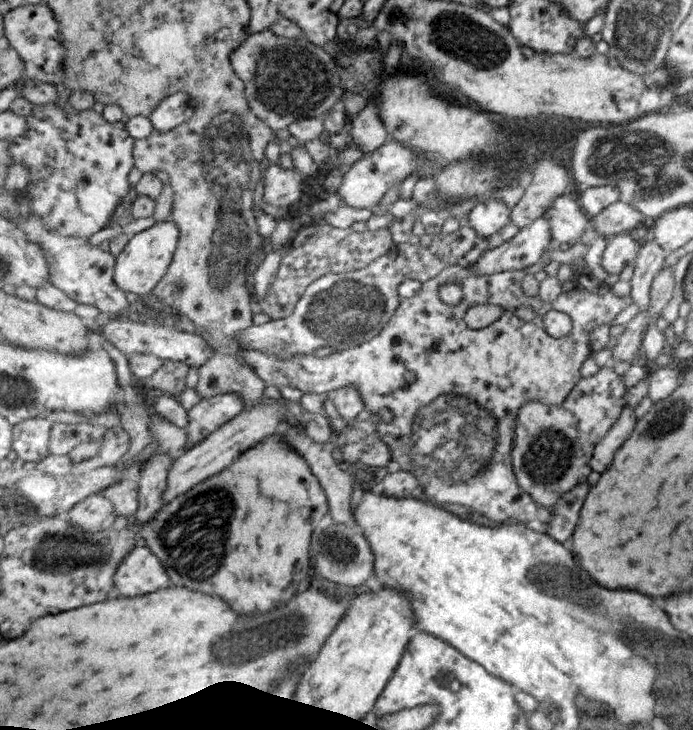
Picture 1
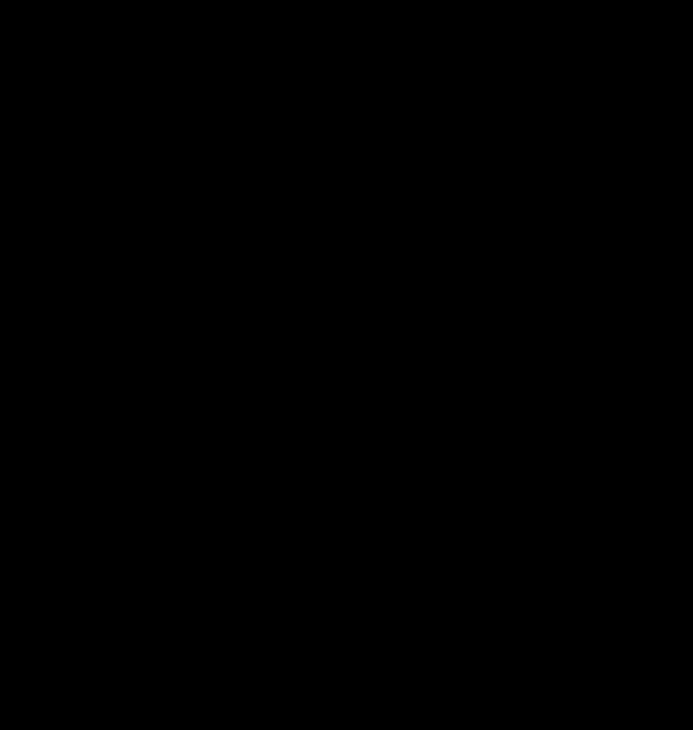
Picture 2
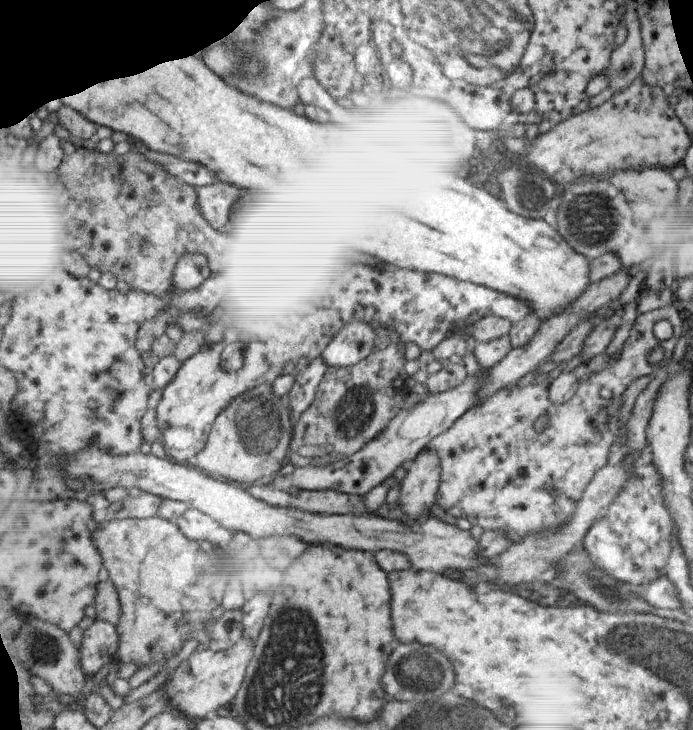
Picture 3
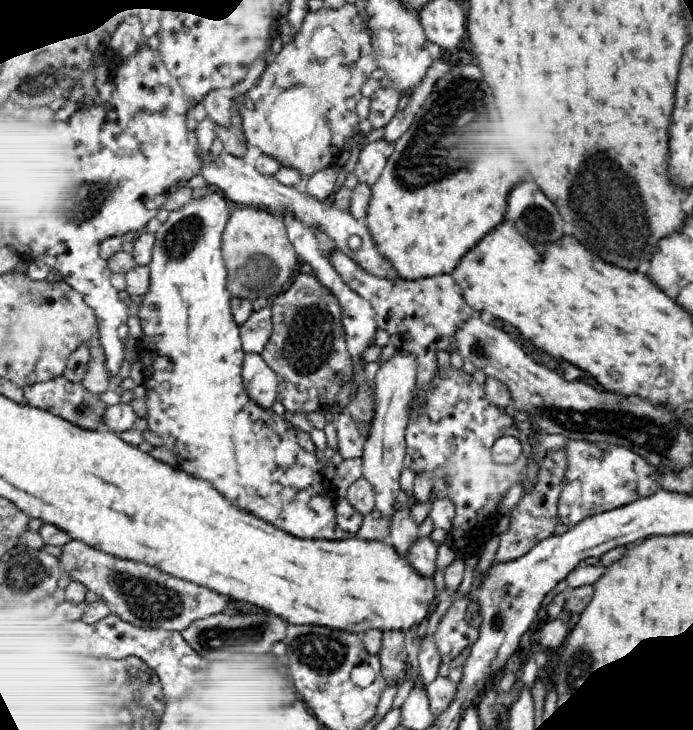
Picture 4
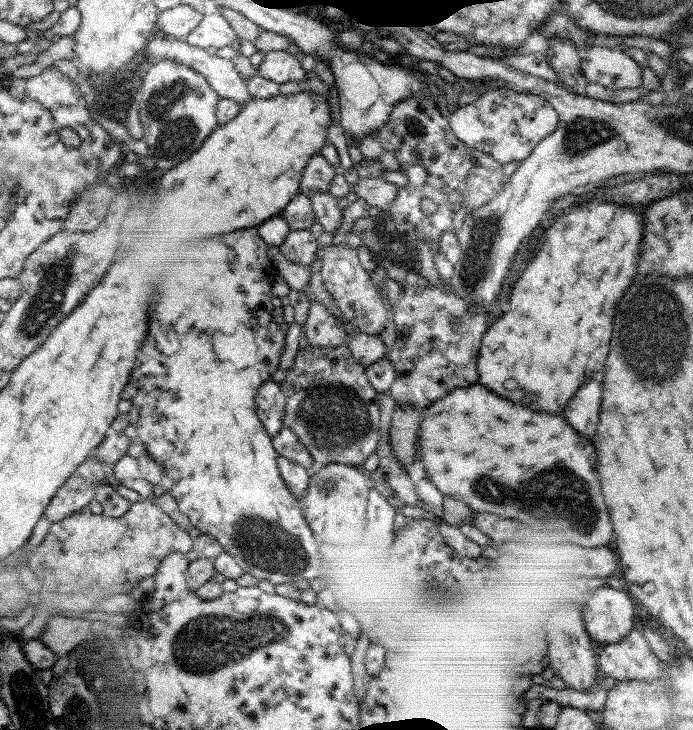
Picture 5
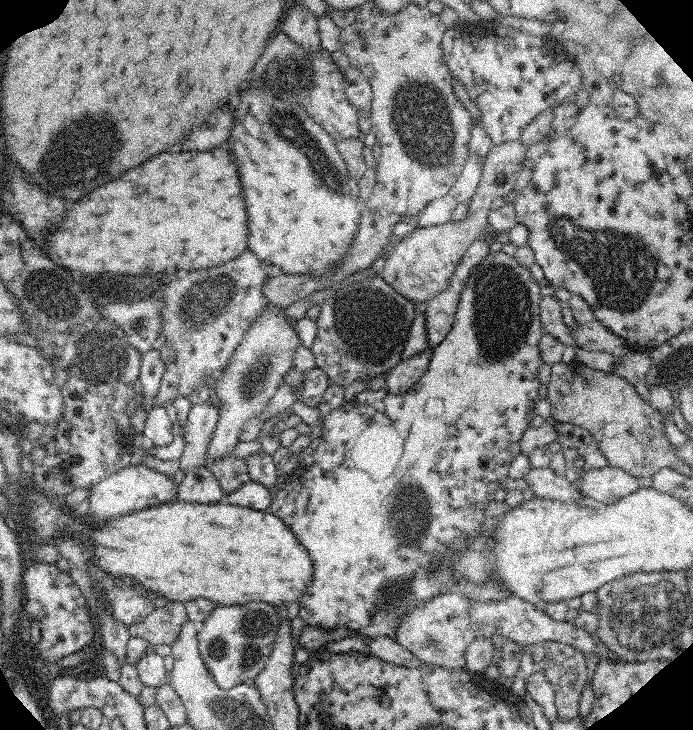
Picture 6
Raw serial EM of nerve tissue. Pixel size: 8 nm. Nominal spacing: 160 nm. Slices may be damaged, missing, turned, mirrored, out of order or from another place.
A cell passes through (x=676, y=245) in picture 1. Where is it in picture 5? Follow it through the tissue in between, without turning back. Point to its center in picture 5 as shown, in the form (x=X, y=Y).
(x=215, y=31)

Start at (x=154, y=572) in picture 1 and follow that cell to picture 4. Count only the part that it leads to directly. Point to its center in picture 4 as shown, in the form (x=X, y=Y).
(x=444, y=19)

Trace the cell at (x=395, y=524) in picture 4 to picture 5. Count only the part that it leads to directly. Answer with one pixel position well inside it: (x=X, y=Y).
(x=329, y=212)

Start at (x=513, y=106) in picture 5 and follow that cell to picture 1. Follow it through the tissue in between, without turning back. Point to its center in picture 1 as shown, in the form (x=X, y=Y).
(x=554, y=450)

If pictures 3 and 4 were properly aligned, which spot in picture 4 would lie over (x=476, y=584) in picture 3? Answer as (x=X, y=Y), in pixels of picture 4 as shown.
(x=516, y=327)

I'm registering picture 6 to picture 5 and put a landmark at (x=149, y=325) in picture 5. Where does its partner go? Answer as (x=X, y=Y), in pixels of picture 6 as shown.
(x=416, y=526)

